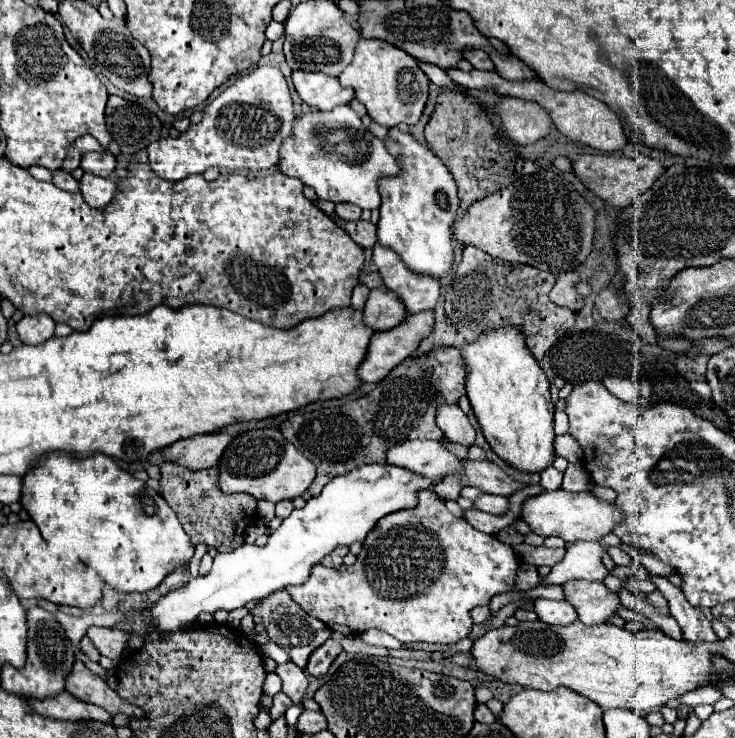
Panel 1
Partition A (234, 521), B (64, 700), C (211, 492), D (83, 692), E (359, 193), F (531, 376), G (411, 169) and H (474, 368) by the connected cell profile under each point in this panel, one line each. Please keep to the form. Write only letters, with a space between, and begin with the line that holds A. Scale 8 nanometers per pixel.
A C
B
D
E
F H
G

